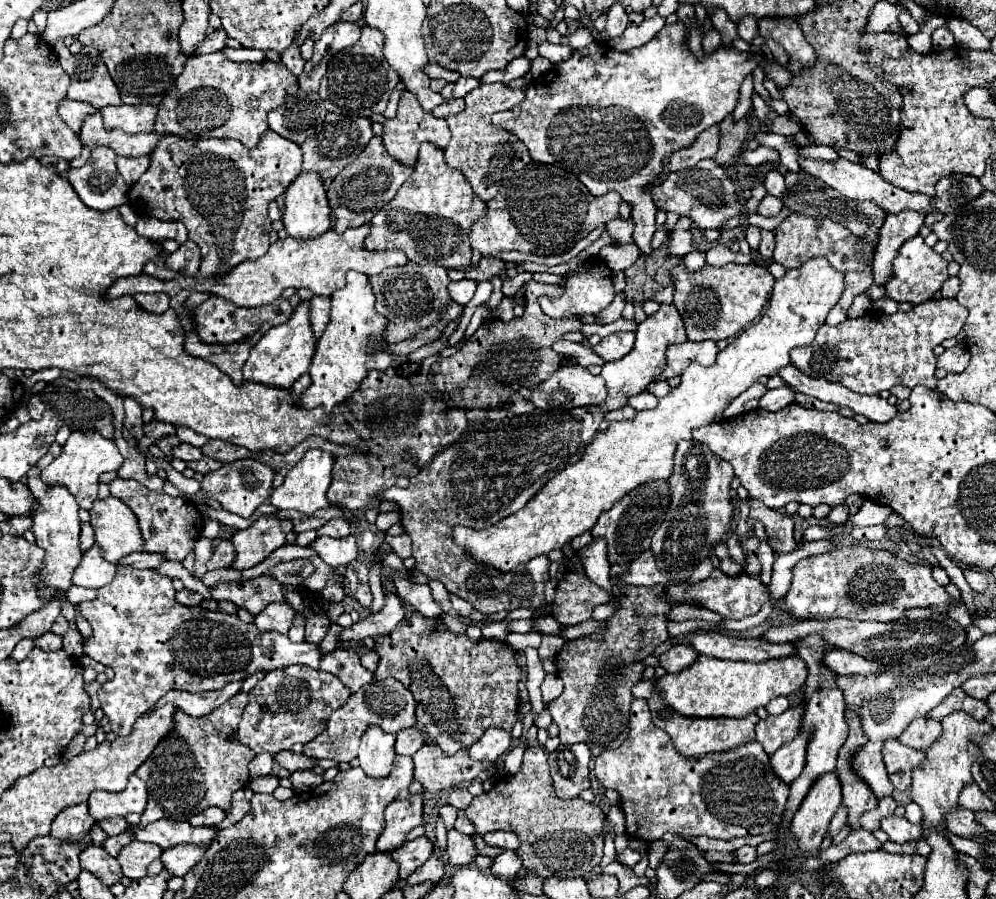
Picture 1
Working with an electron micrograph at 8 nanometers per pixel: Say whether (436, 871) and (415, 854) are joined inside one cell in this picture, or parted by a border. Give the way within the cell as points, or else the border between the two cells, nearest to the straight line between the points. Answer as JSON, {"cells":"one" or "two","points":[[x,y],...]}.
{"cells":"two","points":[[407,878],[415,869],[426,863],[427,859],[437,851]]}

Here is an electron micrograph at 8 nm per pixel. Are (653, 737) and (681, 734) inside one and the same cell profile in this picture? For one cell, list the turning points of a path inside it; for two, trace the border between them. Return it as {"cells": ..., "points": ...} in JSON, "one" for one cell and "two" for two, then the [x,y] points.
{"cells":"two","points":[[649,710],[655,727],[663,729],[663,731],[666,731],[671,736],[679,753],[685,757],[696,758]]}

